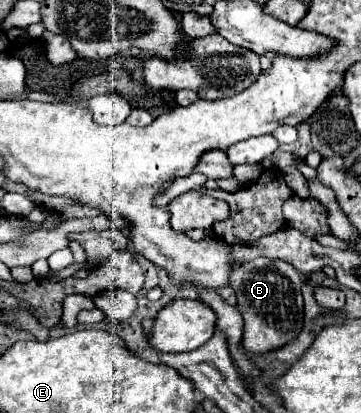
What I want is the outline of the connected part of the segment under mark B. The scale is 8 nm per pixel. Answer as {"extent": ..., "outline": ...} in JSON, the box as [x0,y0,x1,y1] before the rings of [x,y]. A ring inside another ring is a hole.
{"extent":[229,258,303,354],"outline":[[[257,258],[233,270],[229,286],[237,292],[237,308],[243,314],[243,348],[251,354],[269,354],[291,340],[303,330],[303,276],[285,260]]]}

